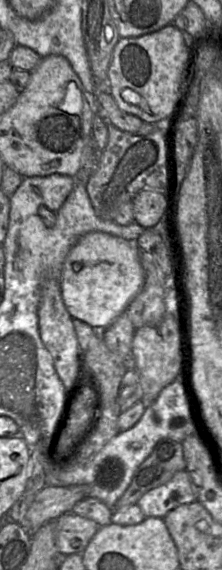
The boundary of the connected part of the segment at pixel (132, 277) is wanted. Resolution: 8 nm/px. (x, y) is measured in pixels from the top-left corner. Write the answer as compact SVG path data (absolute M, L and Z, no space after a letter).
M93 231L80 237L68 252L61 272L64 305L73 319L103 331L124 313L131 300L141 291L145 272L135 241Z

